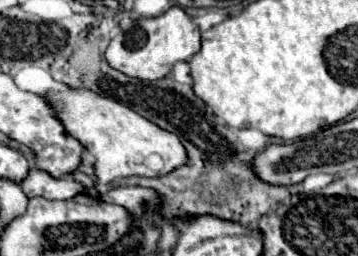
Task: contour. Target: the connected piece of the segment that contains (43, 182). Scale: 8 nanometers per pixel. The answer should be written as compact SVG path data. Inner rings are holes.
M29 168L21 188L29 198L45 196L47 200L67 200L85 190L83 184L75 182L73 178L53 178L49 172L37 168Z

